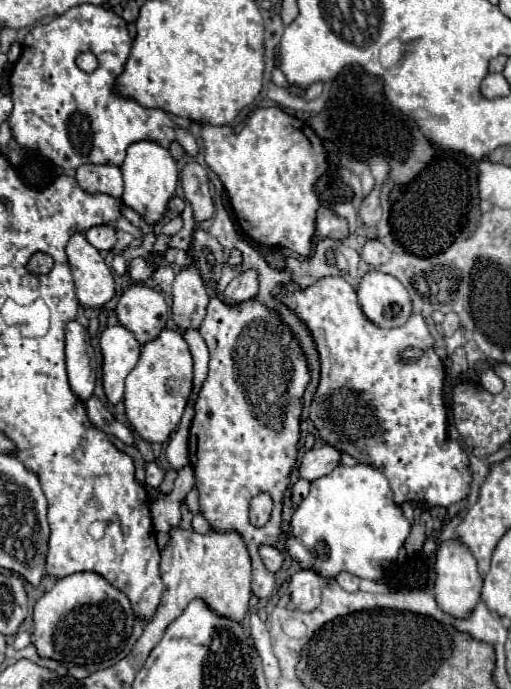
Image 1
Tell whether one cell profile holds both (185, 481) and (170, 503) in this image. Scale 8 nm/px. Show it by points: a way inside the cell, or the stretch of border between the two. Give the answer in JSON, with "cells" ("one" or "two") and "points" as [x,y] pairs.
{"cells":"one","points":[[179,492]]}

